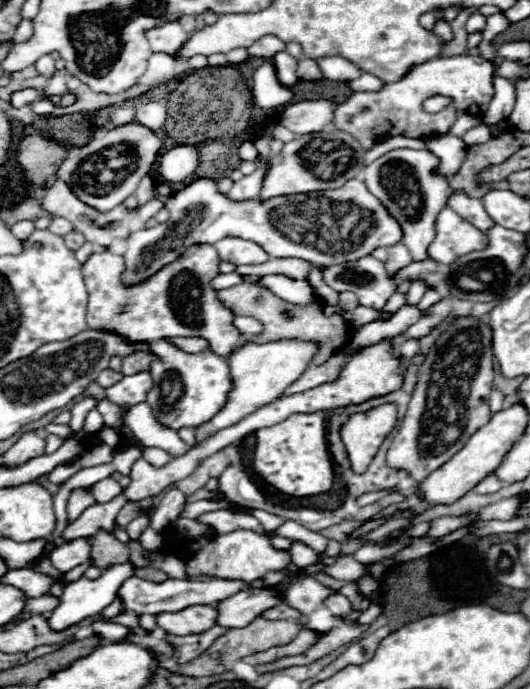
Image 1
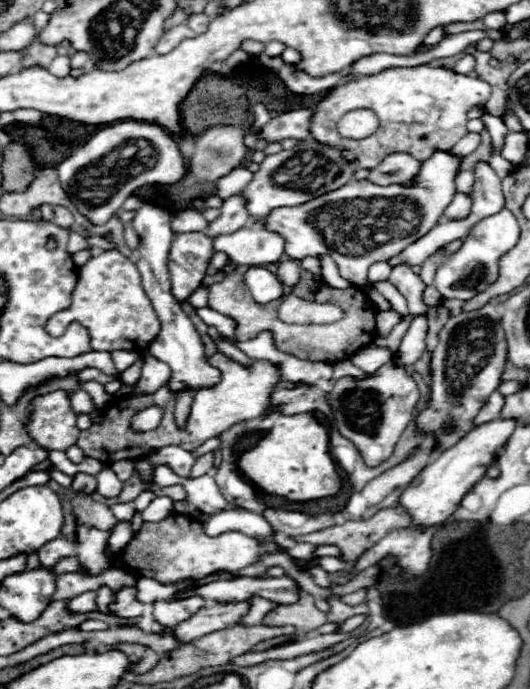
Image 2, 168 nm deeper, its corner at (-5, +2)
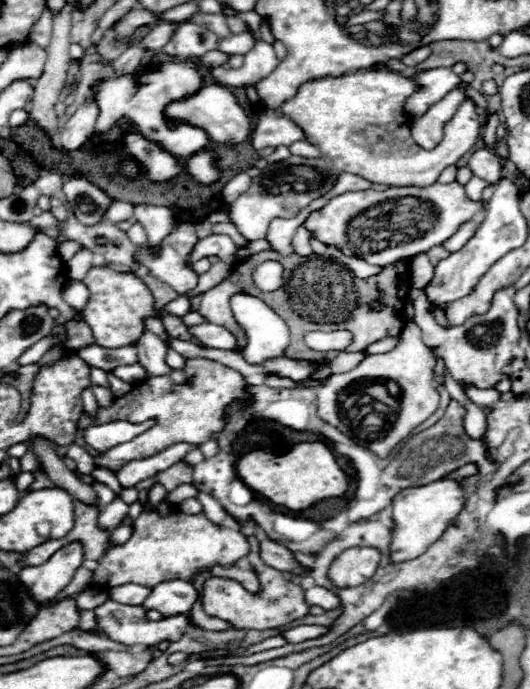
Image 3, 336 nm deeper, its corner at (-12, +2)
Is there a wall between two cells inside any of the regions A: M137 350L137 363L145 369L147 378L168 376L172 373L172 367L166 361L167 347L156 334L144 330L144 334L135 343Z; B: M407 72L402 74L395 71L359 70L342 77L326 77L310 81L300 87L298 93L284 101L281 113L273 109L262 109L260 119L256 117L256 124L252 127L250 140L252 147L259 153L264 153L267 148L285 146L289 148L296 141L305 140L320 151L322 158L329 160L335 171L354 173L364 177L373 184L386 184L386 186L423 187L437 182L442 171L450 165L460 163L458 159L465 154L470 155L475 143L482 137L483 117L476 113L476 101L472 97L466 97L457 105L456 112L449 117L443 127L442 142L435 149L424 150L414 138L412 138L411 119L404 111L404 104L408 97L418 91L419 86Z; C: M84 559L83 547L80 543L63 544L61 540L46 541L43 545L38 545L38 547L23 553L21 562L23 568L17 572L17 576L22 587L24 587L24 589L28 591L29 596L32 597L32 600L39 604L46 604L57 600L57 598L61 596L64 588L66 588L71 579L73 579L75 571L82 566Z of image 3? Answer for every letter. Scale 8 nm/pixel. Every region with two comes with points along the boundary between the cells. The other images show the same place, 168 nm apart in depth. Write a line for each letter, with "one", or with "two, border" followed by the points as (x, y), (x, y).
A: one
B: two, border (281, 113), (286, 114), (303, 131), (305, 139)
C: two, border (63, 544), (44, 562), (23, 566)

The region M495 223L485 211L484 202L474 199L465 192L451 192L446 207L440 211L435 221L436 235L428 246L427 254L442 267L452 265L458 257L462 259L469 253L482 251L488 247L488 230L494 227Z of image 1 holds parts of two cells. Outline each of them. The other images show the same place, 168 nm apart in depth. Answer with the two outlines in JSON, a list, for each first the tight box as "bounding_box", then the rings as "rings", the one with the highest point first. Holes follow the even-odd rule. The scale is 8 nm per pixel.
[{"bounding_box":[447,191,495,232],"rings":[[[450,191],[447,205],[480,231],[488,232],[495,225],[490,215],[485,211],[483,200],[474,199],[465,192]]]},{"bounding_box":[427,204,488,267],"rings":[[[446,204],[435,221],[436,235],[428,246],[427,254],[442,267],[452,265],[458,257],[482,251],[488,247],[487,232],[472,226]]]}]

